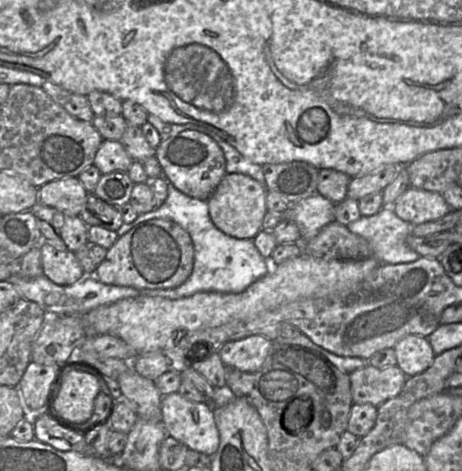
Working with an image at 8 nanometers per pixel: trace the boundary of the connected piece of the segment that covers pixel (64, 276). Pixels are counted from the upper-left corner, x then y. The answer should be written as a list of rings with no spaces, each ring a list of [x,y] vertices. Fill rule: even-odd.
[[[51,243],[39,245],[44,275],[57,285],[72,285],[85,277],[74,252],[59,250]]]

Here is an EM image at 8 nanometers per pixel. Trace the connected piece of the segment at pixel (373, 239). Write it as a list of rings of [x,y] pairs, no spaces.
[[[383,206],[373,215],[361,215],[347,227],[369,242],[372,256],[379,263],[406,263],[420,257],[406,242],[412,233],[412,224],[398,217],[392,206]]]

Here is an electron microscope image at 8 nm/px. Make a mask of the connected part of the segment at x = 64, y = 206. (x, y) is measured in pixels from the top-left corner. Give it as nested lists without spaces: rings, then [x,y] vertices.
[[[77,177],[54,180],[38,189],[39,204],[71,216],[80,215],[89,195]]]

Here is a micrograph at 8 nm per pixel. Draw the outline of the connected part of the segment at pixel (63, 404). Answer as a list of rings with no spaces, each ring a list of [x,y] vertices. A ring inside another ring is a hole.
[[[74,367],[53,386],[50,399],[61,419],[84,424],[93,413],[94,400],[99,392],[97,376],[83,368]]]

